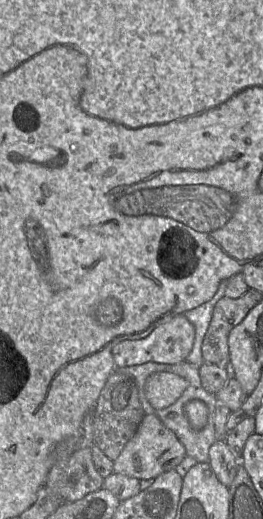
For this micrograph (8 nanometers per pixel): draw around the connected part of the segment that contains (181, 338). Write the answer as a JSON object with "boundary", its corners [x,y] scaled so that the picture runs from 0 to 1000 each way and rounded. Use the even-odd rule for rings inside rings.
{"boundary":[[[684,605],[597,628],[551,651],[471,655],[445,661],[426,672],[426,682],[445,707],[529,703],[555,697],[677,701],[700,697],[726,678],[738,651],[738,626],[703,611],[703,607]]]}

